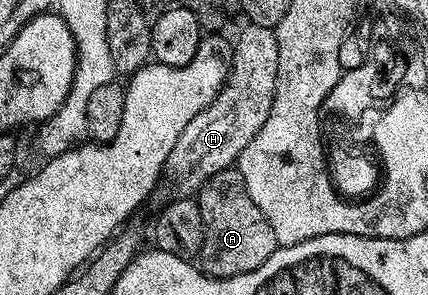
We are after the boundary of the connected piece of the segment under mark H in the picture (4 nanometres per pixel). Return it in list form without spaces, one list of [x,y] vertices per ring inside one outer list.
[[[246,23],[231,48],[229,76],[221,93],[204,108],[179,134],[181,144],[181,176],[171,176],[172,195],[189,198],[215,174],[234,167],[247,150],[247,142],[263,130],[267,114],[271,114],[279,74],[279,42],[276,31],[258,24]]]

